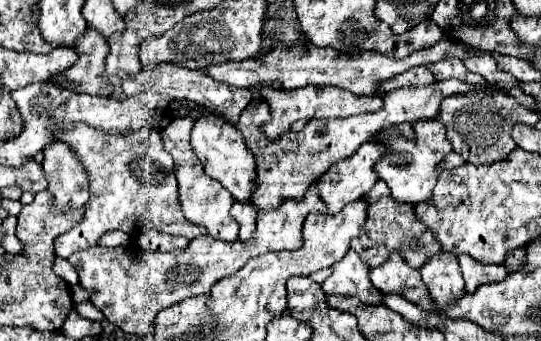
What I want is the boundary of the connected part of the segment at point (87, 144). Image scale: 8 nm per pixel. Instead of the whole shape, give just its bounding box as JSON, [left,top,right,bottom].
[55,124,207,258]

